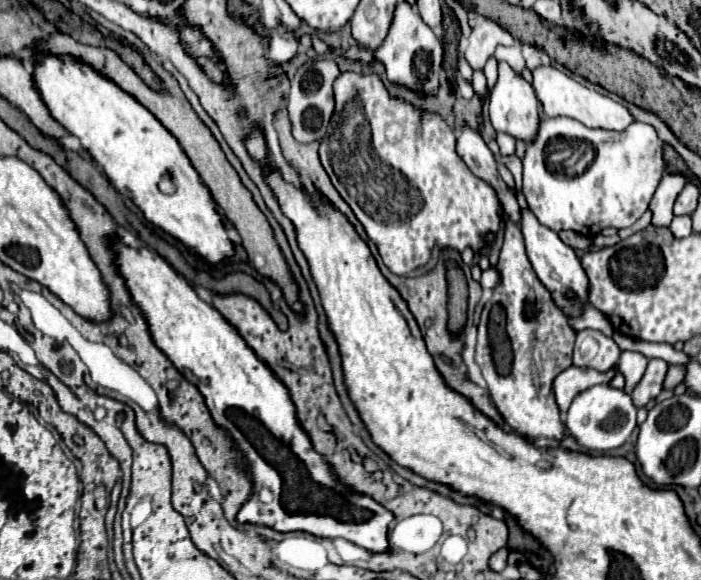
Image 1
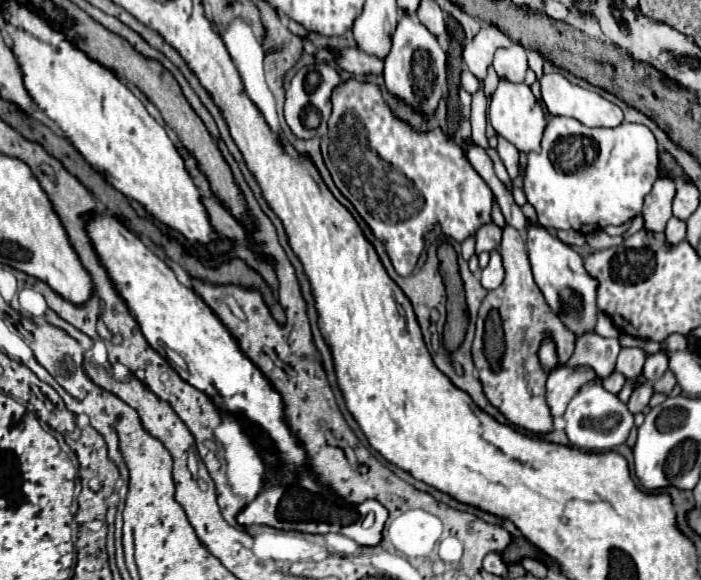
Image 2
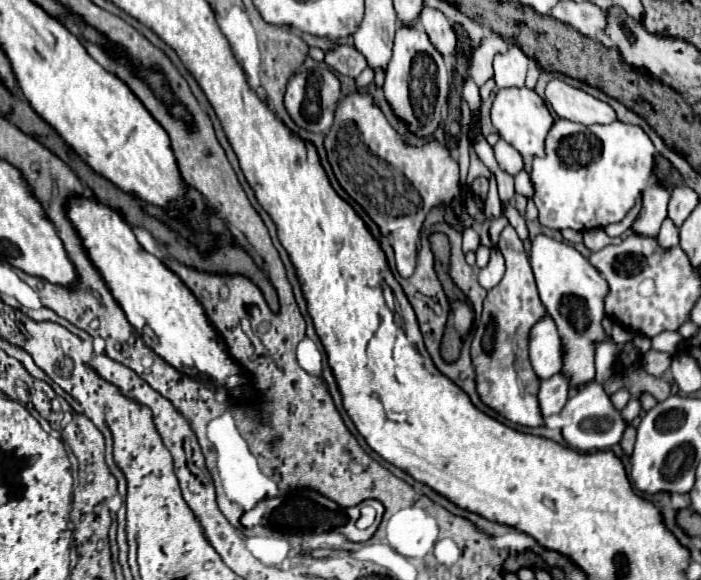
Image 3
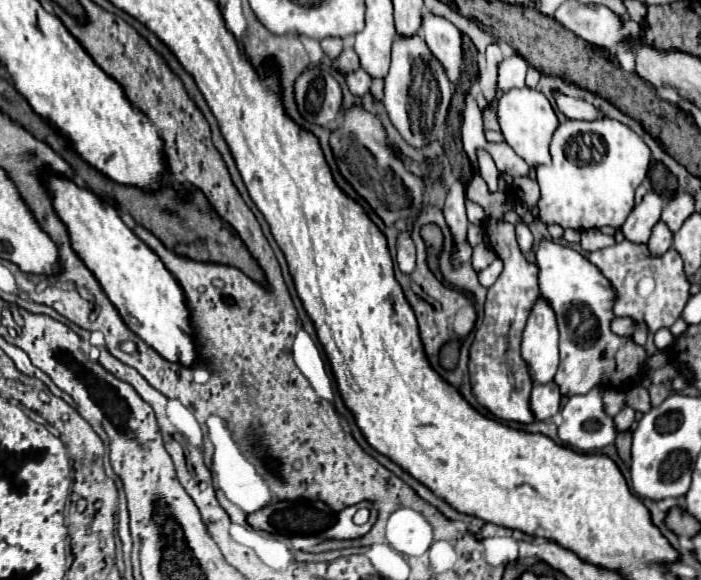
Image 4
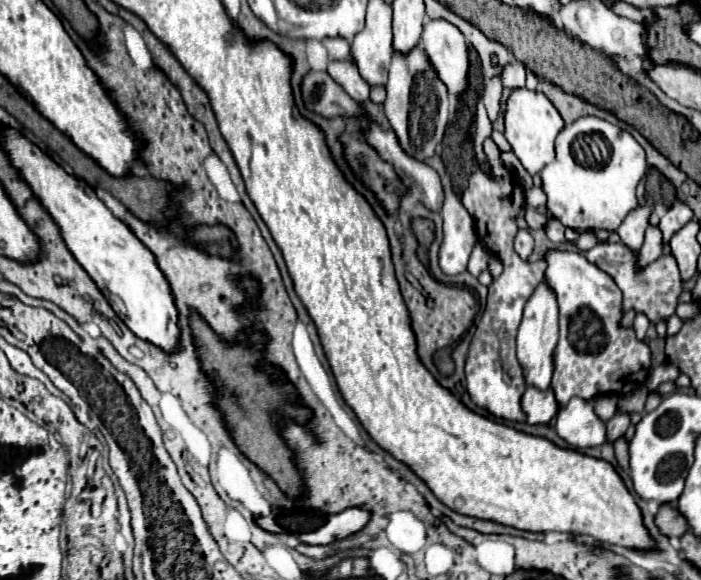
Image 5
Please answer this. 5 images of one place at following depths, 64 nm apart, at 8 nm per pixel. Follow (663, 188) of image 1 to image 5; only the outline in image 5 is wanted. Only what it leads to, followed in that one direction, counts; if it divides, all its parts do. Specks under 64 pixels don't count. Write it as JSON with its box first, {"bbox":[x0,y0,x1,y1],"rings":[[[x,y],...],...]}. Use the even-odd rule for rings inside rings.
{"bbox":[618,206,654,252],"rings":[[[640,206],[638,210],[630,212],[626,216],[626,220],[622,222],[622,226],[618,228],[620,242],[634,252],[638,252],[640,244],[644,242],[644,232],[648,228],[648,216],[652,210],[654,210],[654,206]]]}

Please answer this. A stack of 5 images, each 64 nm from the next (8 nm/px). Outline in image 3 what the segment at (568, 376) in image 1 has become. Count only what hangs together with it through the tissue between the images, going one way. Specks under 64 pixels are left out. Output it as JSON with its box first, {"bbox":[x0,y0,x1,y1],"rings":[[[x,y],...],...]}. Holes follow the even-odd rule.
{"bbox":[538,374,570,418],"rings":[[[556,374],[548,380],[542,380],[540,390],[538,390],[540,414],[544,418],[552,416],[552,414],[558,414],[568,400],[568,390],[570,390],[568,376],[564,376],[564,374]]]}

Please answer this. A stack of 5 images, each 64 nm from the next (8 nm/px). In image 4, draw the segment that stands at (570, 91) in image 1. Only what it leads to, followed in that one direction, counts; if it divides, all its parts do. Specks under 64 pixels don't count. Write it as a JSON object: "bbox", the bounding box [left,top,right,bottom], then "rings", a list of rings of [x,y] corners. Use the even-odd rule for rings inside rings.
{"bbox":[556,94,604,120],"rings":[[[556,94],[556,102],[560,106],[560,110],[572,118],[572,120],[596,120],[596,118],[604,118],[592,104],[588,104],[586,100],[578,100],[566,94]]]}

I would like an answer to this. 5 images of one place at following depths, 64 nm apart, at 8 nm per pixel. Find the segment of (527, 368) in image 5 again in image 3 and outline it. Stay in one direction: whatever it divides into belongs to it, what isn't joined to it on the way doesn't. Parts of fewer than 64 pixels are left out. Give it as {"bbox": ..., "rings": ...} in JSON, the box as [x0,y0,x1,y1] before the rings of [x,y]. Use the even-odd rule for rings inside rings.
{"bbox":[528,314,562,380],"rings":[[[546,314],[538,320],[530,330],[528,340],[528,356],[532,368],[540,380],[552,378],[562,368],[562,352],[560,352],[560,336],[556,332],[556,324]]]}

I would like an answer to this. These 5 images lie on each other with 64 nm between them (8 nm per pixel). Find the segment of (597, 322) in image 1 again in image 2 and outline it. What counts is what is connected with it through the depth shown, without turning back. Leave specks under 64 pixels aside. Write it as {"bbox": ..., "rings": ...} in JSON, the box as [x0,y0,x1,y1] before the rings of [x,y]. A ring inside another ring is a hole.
{"bbox":[596,314,618,338],"rings":[[[606,314],[598,316],[598,324],[596,324],[596,332],[604,338],[618,338],[618,330],[614,328],[612,320]]]}

